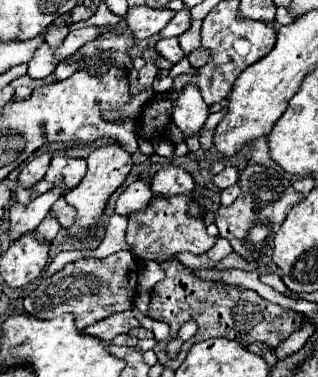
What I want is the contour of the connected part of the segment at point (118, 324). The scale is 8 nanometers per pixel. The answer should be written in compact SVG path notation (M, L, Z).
M123 311L123 313L115 313L111 317L95 323L91 327L85 327L85 333L91 333L91 335L95 335L95 337L107 341L107 343L111 343L115 335L127 333L129 329L133 329L137 325L139 325L139 321L135 319L133 311Z

